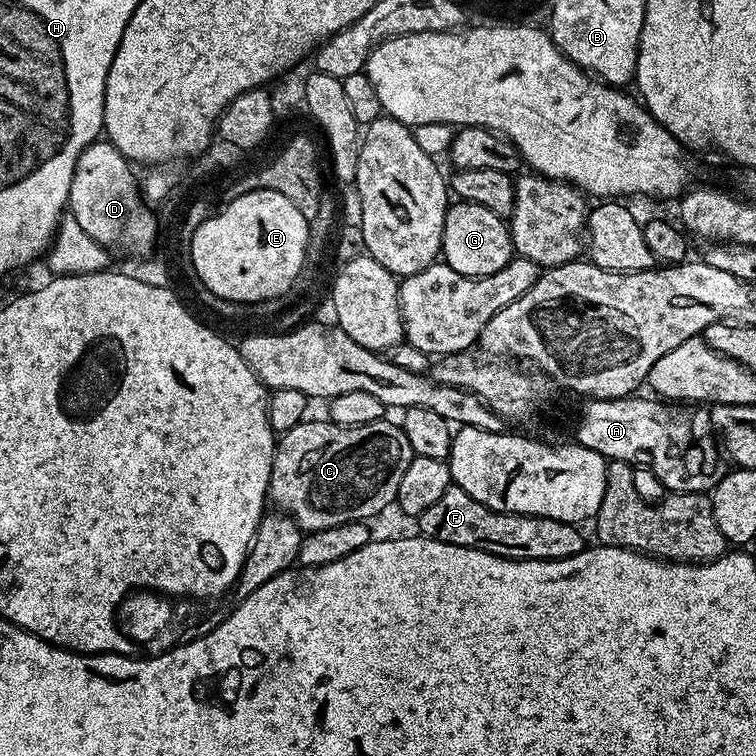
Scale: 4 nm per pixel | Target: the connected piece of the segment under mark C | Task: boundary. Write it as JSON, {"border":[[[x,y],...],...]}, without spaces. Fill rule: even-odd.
{"border":[[[327,418],[310,419],[296,424],[279,437],[276,457],[272,459],[272,477],[268,483],[269,493],[292,492],[291,511],[299,517],[301,529],[317,532],[330,526],[342,526],[342,522],[368,522],[371,516],[378,515],[383,508],[391,509],[396,502],[402,474],[406,474],[406,466],[410,466],[414,455],[403,427],[399,423],[391,424],[388,418],[354,426],[334,424]],[[312,496],[320,500],[320,508],[316,508]]]}

